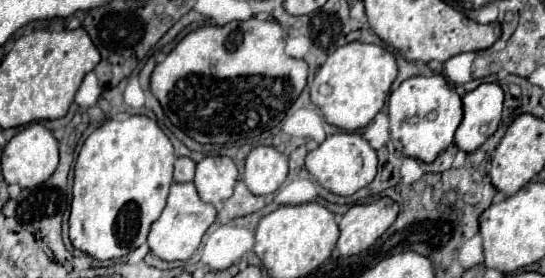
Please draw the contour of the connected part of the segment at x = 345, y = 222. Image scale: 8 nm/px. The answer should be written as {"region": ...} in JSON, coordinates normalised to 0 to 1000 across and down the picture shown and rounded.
{"region":[[[699,712],[684,734],[644,741],[622,799],[622,914],[637,928],[673,899],[725,799],[728,763],[732,741],[717,712]]]}

